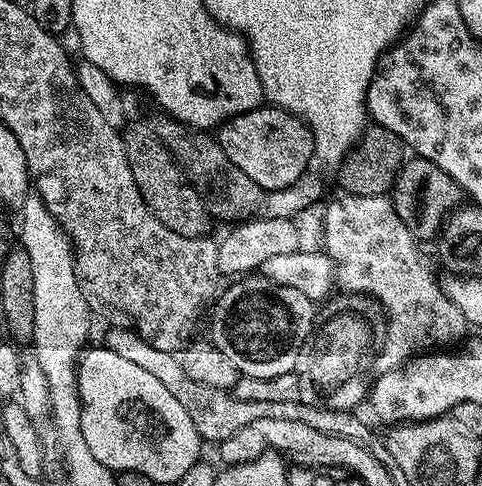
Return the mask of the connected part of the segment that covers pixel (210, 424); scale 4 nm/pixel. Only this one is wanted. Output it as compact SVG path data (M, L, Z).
M110 327L107 332L104 346L120 353L120 357L125 357L127 361L133 361L138 368L152 373L152 377L157 377L164 385L164 389L168 389L168 393L172 393L172 397L176 397L176 401L184 405L184 413L192 417L192 425L196 425L203 440L210 442L211 439L214 445L218 445L222 440L244 429L246 425L252 425L252 421L260 421L260 417L284 417L288 421L304 421L304 425L312 425L312 429L320 433L344 437L357 447L363 447L368 453L372 453L376 461L385 464L391 462L383 436L374 435L373 429L354 411L333 411L310 401L293 403L290 399L284 400L283 403L277 403L274 399L233 399L233 394L212 389L208 385L200 385L200 381L192 381L192 377L184 373L184 365L175 352L156 349L156 345L148 345L148 341L144 341L135 331L129 331L127 327Z

